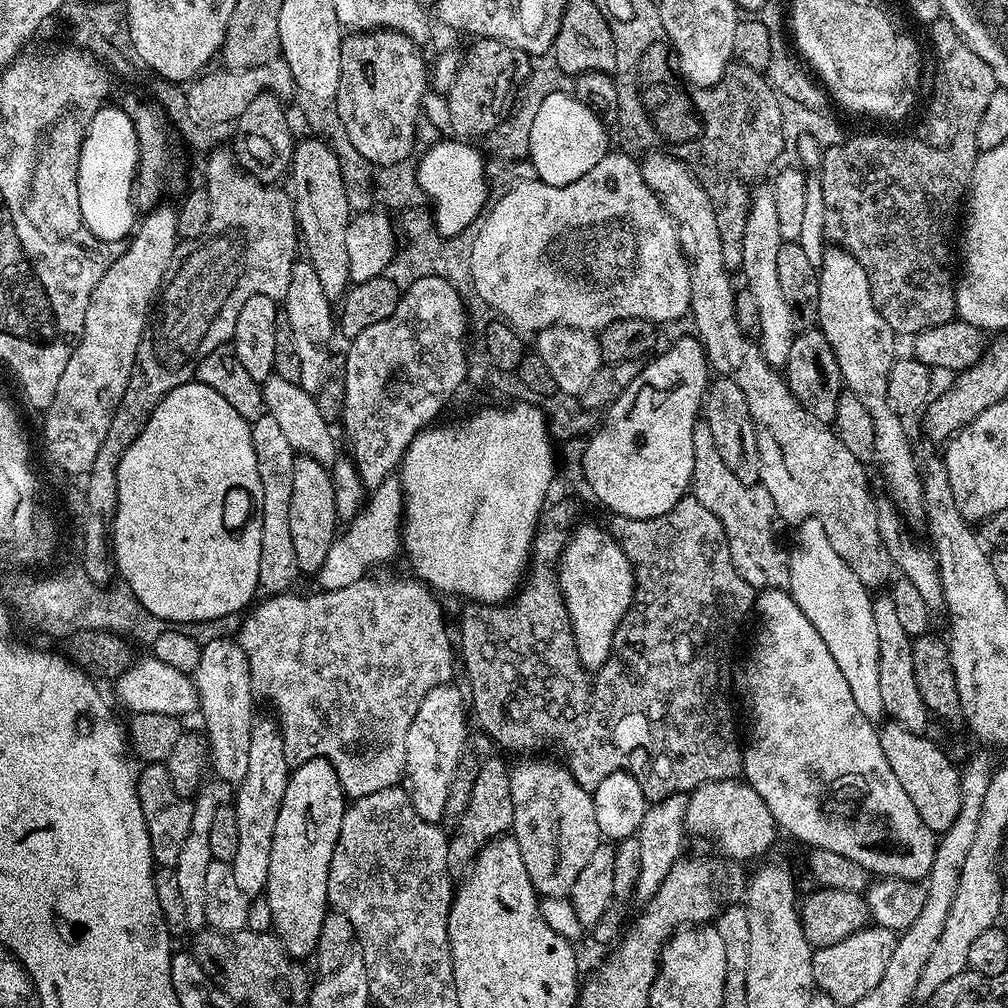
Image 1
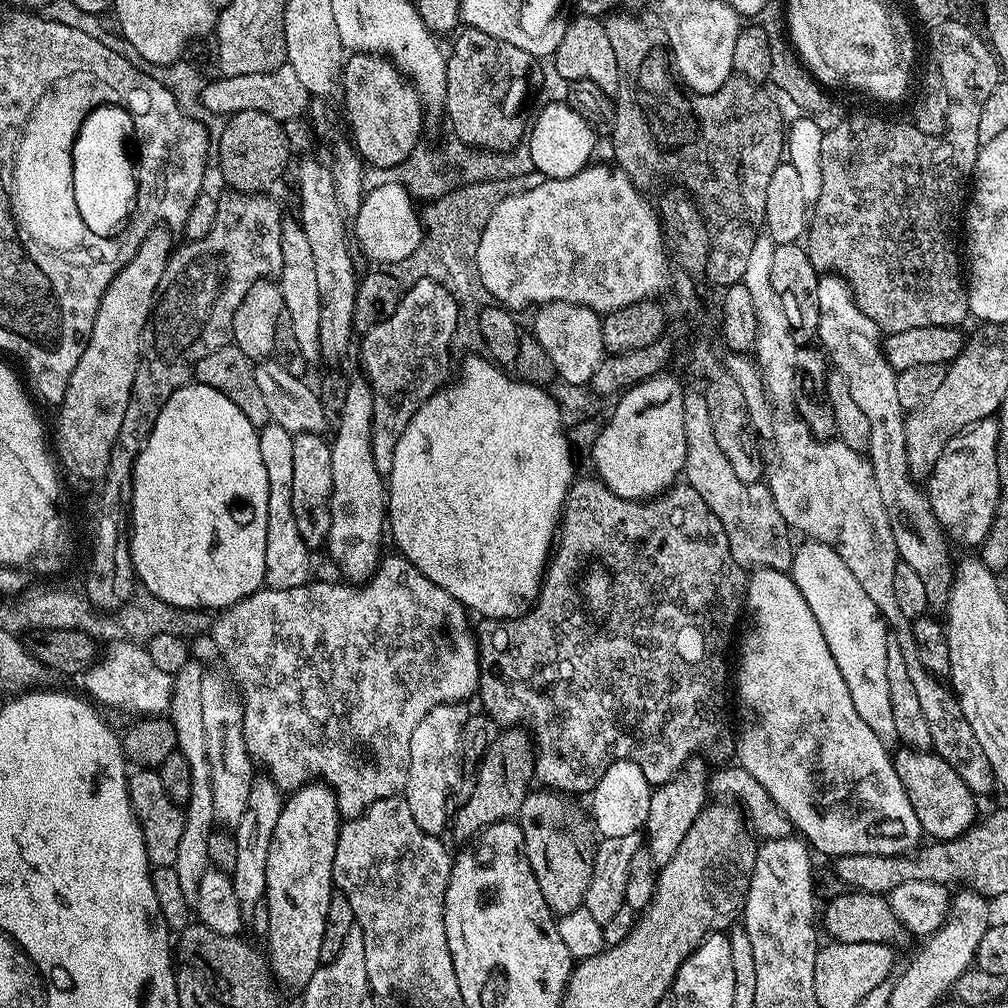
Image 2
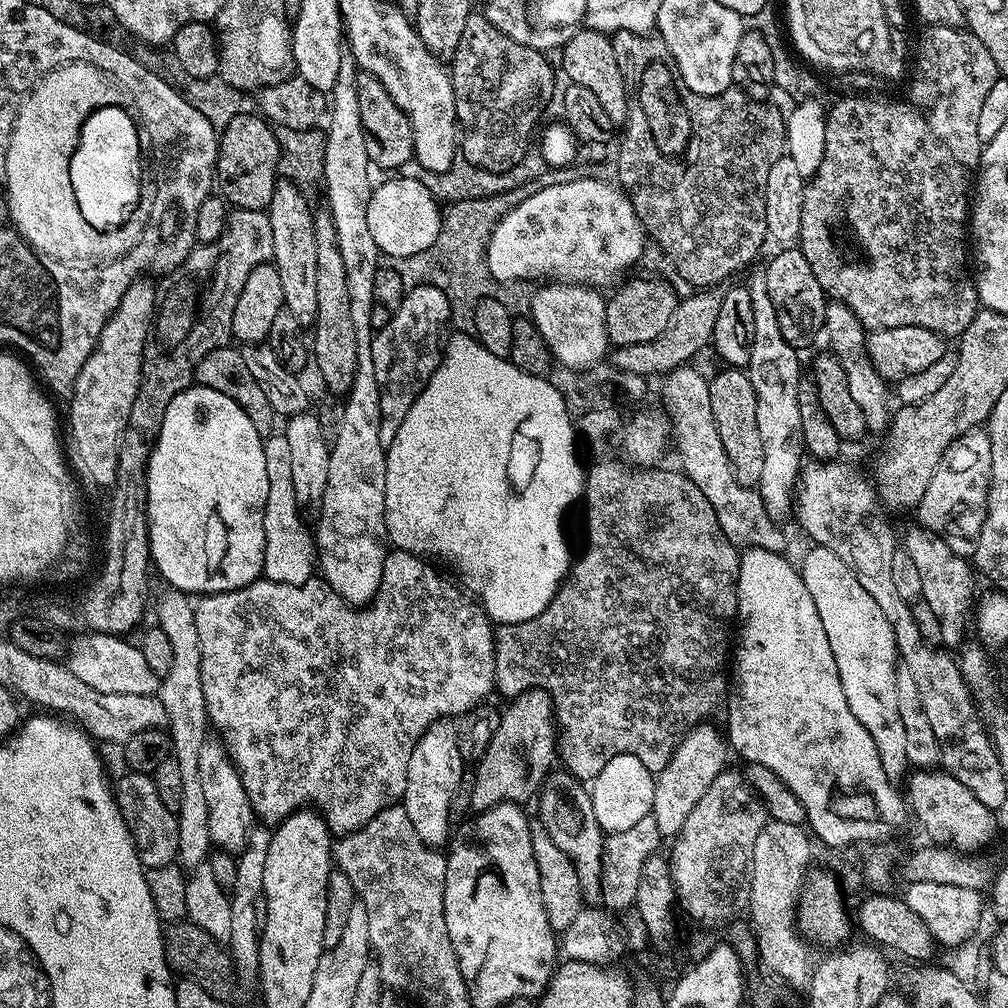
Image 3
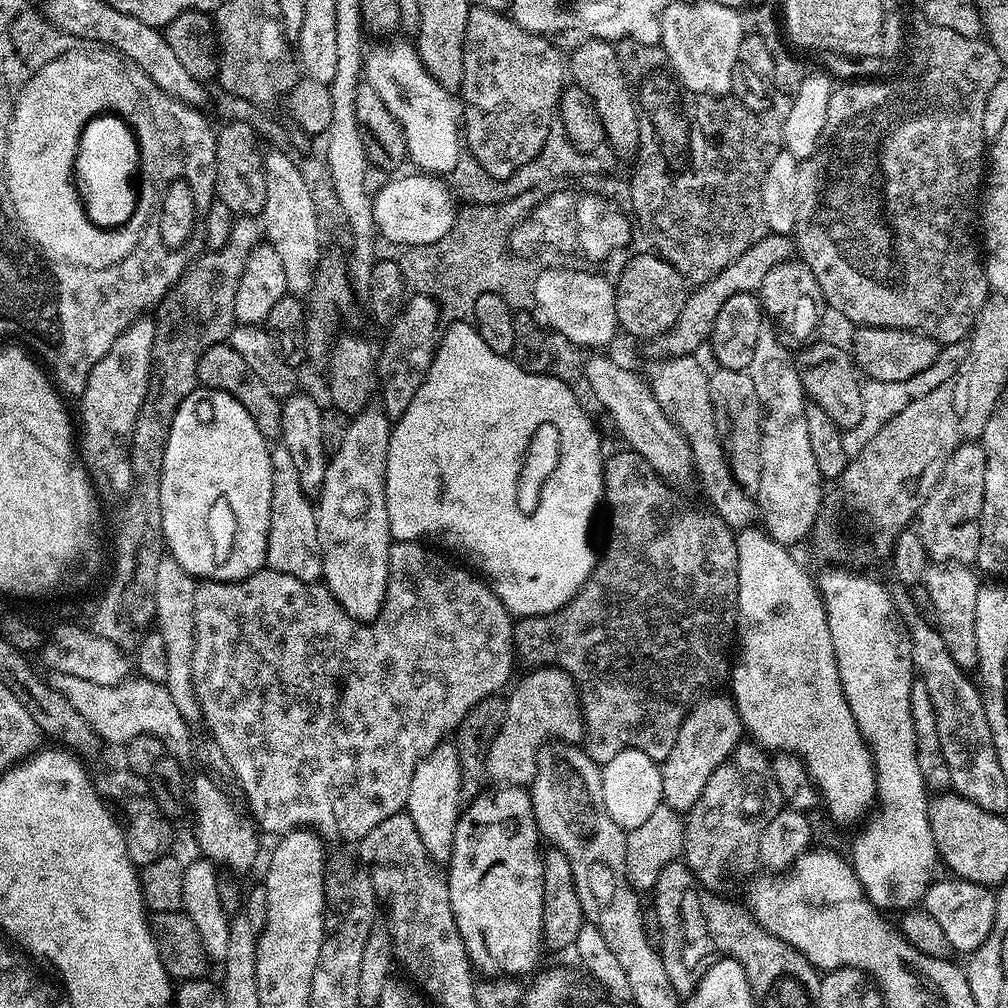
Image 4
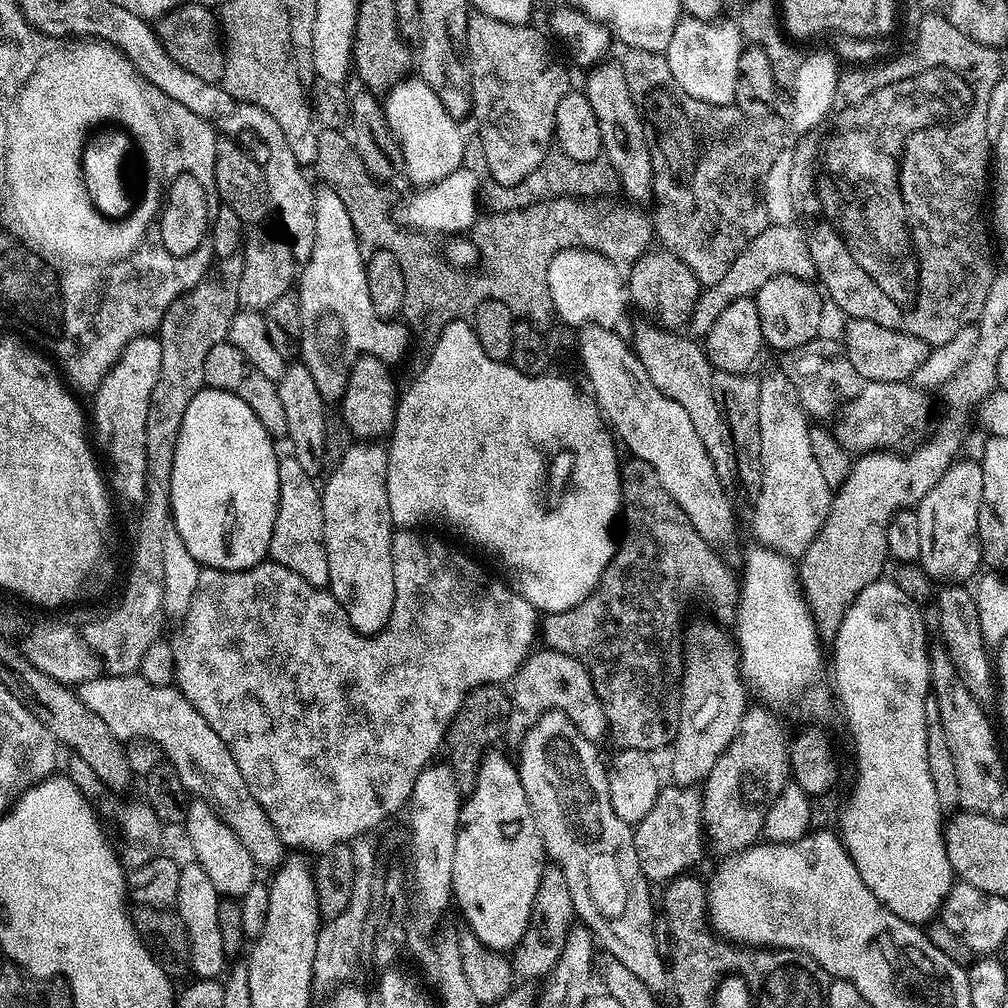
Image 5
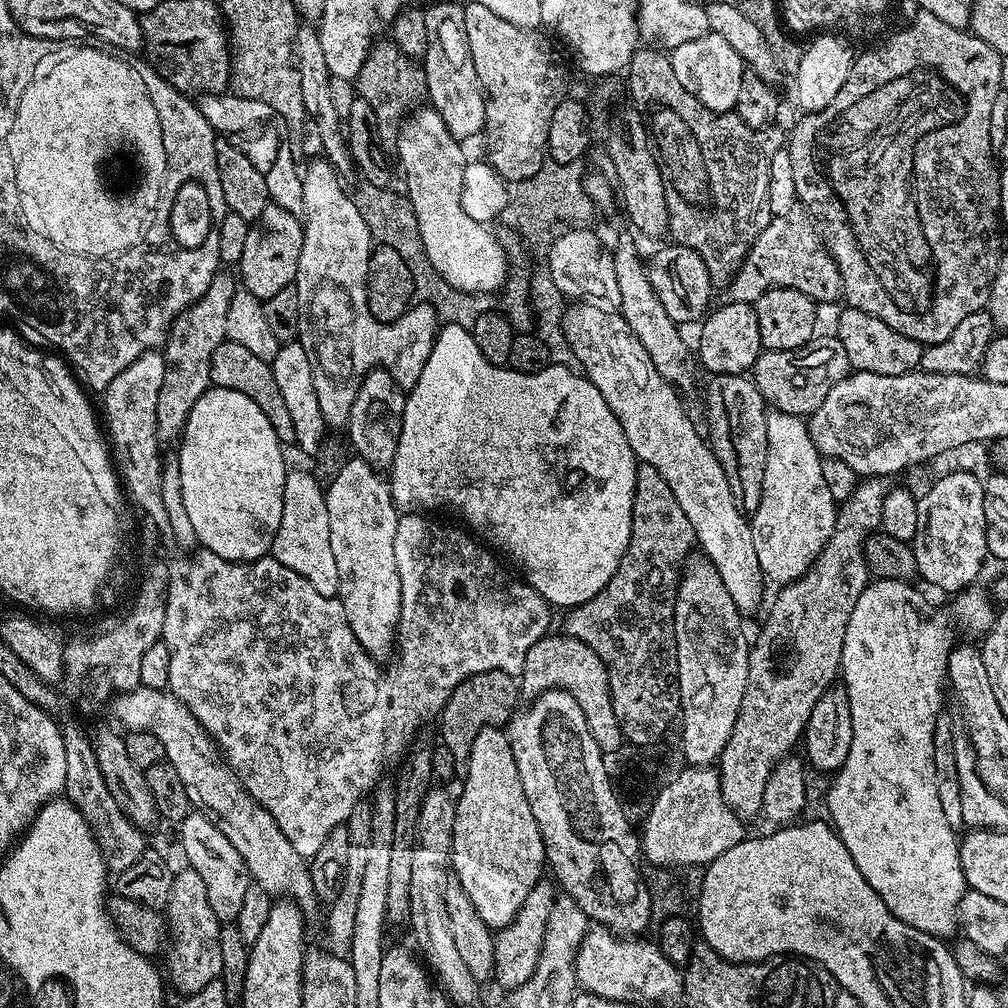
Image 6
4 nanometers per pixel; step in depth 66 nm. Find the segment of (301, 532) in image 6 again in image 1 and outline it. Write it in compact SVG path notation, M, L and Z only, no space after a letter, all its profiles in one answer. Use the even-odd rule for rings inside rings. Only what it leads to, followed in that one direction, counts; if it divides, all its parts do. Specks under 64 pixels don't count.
M265 415L251 421L252 441L254 454L258 458L258 478L262 482L262 558L258 562L258 582L260 588L268 594L284 594L295 582L296 576L301 575L298 558L294 558L294 542L290 539L290 493L294 491L294 462L297 453L292 451L286 434L278 426L278 421L273 416Z

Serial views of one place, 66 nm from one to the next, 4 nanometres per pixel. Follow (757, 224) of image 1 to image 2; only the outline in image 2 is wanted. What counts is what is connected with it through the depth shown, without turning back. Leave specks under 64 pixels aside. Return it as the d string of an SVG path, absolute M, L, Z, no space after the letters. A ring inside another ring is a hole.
M766 235L754 242L754 250L750 250L750 258L746 265L743 284L754 302L754 311L758 317L758 338L754 349L754 359L760 369L760 381L764 384L764 392L773 405L787 405L794 390L794 366L796 365L797 345L792 337L792 327L786 318L786 309L782 306L782 298L774 290L774 282L770 278L770 266L774 263L776 244Z

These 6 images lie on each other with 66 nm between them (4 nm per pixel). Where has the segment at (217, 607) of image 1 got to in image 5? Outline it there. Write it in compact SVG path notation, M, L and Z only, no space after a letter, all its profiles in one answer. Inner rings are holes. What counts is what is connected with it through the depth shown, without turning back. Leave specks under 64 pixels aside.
M201 388L186 406L168 487L171 521L197 564L237 572L265 563L278 514L278 451L254 410L234 394Z

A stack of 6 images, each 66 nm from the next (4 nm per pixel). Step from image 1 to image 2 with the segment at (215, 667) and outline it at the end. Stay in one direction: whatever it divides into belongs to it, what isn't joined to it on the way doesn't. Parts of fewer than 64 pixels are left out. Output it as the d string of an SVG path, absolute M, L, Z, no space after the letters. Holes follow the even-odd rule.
M208 670L202 678L202 723L206 729L210 786L214 792L214 818L217 825L232 830L246 812L246 801L250 798L254 779L254 761L246 750L244 706L240 702L237 685L223 671L220 672Z

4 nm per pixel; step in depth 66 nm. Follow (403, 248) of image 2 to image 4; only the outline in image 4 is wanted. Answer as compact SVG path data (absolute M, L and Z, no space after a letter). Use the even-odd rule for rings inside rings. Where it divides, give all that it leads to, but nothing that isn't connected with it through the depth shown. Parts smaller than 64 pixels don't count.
M425 172L413 173L400 178L398 178L399 176L393 177L394 180L386 183L378 192L375 191L372 201L373 220L375 220L379 235L394 244L400 244L398 246L402 248L434 244L450 232L458 213L457 206L455 207L450 201L452 190L445 179Z

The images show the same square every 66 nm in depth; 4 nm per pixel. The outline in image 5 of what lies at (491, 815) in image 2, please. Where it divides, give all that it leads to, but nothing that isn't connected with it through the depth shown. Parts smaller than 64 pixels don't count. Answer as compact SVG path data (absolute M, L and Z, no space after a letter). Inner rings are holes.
M547 646L541 649L541 652L539 650L529 652L524 665L510 681L512 713L508 716L507 739L518 742L530 726L540 721L543 712L553 710L565 712L587 740L600 742L600 739L605 739L608 736L608 723L604 714L604 702L596 697L591 672L576 656L562 654Z

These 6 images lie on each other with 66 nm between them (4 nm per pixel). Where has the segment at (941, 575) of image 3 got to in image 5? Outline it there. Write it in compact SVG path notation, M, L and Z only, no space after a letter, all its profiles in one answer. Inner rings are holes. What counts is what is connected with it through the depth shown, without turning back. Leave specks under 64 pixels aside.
M952 582L941 587L935 597L936 612L940 615L940 640L939 643L948 651L950 662L954 670L958 670L958 678L970 690L972 697L978 703L988 706L993 703L996 696L994 685L994 664L991 660L989 647L984 643L982 628L979 626L978 606L975 595L968 592L959 583Z

